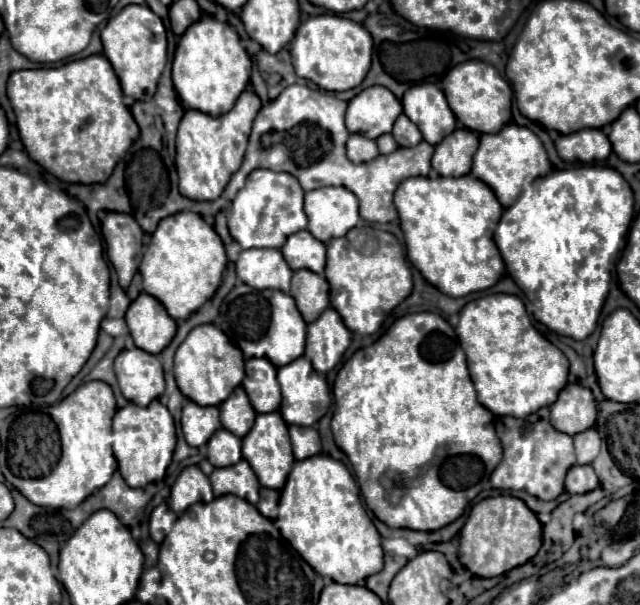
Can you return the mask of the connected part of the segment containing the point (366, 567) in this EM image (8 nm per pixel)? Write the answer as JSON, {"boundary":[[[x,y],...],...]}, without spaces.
{"boundary":[[[319,454],[295,462],[281,494],[275,526],[317,574],[333,582],[357,584],[383,570],[381,536],[359,500],[359,486],[347,466],[331,456]]]}

